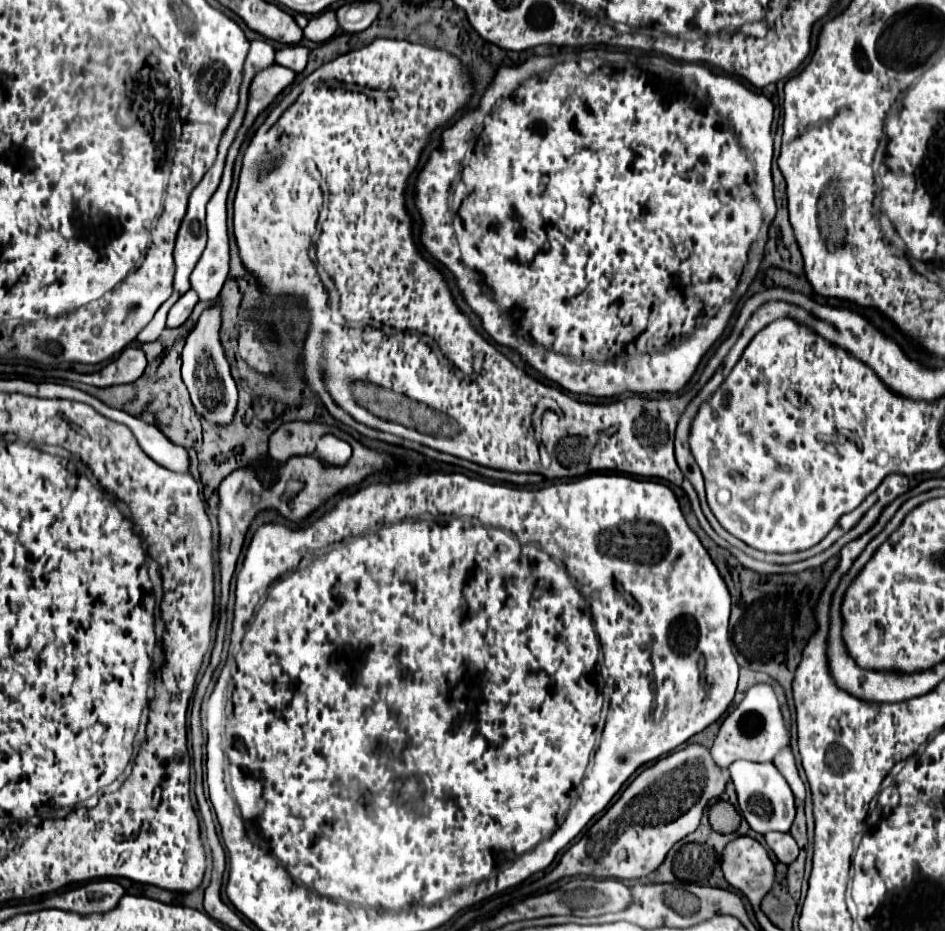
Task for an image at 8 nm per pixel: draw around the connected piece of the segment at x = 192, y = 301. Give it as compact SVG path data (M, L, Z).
M193 290L185 292L185 294L171 306L169 316L167 316L167 328L177 328L177 326L181 326L181 324L191 316L191 312L193 312L197 300L199 300L199 298L197 298L197 294L195 294Z

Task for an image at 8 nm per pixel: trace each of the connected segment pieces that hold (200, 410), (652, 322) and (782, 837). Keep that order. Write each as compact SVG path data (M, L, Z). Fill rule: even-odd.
M211 308L201 314L197 326L187 336L187 344L183 348L181 374L197 414L211 424L231 424L237 408L237 386L229 372L229 362L223 354L223 346L219 342L219 326L221 326L219 308Z
M607 50L575 52L571 56L569 54L535 55L523 64L503 66L497 70L497 76L489 86L489 90L485 92L485 96L481 98L479 108L465 114L457 124L453 124L443 132L441 148L431 154L429 162L417 176L415 204L423 218L421 240L425 248L455 274L465 301L474 313L481 316L484 331L499 344L519 350L521 356L535 370L539 370L545 378L557 382L559 386L563 386L573 394L591 394L591 396L605 398L605 396L617 396L621 392L635 392L635 394L679 392L697 370L703 354L723 334L735 304L738 304L755 277L747 272L753 268L753 265L747 265L747 256L750 256L751 248L761 238L761 227L765 218L765 210L757 206L757 200L767 198L767 214L777 212L775 198L773 198L773 178L771 178L771 158L773 158L771 100L763 94L755 94L747 90L741 82L729 76L717 76L709 72L701 64L683 64L681 68L683 76L691 76L691 78L683 78L679 68L681 68L679 64L669 62L663 56L607 52ZM474 132L479 134L475 140L475 148L471 150L471 137ZM459 184L463 186L463 194L457 194ZM470 268L479 274L481 283ZM481 284L485 292L489 292L491 296L483 292ZM701 316L711 316L711 320L707 320L703 328L695 328L697 318ZM677 340L683 340L679 348L671 348L671 352L659 352L675 344Z
M767 832L765 842L771 848L771 852L777 856L777 860L783 862L783 864L791 864L799 856L799 846L797 846L797 842L793 840L791 834Z

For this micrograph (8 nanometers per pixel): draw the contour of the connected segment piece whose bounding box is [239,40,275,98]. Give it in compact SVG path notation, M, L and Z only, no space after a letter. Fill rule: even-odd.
M253 40L251 42L251 48L249 48L249 54L245 58L245 66L243 66L243 86L239 90L241 98L245 98L245 88L249 86L251 78L255 76L255 72L271 66L275 60L273 60L273 54L275 54L275 48L265 42L265 40Z

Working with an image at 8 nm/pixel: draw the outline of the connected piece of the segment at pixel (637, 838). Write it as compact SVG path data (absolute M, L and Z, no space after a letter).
M691 744L683 750L673 752L671 756L657 760L653 766L645 768L625 788L625 792L619 796L619 800L589 828L589 834L585 832L585 836L561 856L559 864L549 872L551 882L559 880L563 876L577 876L577 874L595 876L595 878L619 878L619 880L647 876L665 860L667 852L671 850L671 846L675 842L679 842L683 836L687 836L689 832L693 832L699 826L703 808L711 800L717 800L721 796L727 780L729 780L727 770L721 770L711 760L709 750L699 744Z

